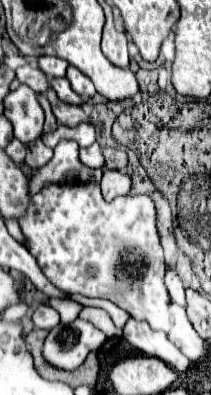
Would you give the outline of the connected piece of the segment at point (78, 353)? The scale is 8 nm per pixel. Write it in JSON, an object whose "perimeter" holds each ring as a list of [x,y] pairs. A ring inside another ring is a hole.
{"perimeter":[[[77,318],[71,324],[57,324],[49,330],[43,344],[43,358],[61,370],[75,370],[85,362],[87,354],[99,350],[103,342],[105,334],[101,330]]]}

